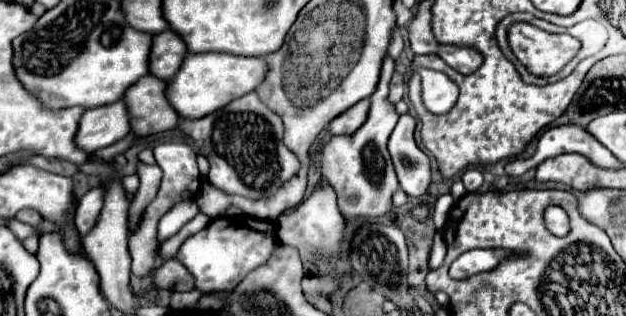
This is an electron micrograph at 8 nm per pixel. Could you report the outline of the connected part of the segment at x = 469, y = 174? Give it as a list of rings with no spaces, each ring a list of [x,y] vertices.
[[[468,169],[464,175],[462,175],[462,181],[464,181],[464,187],[468,193],[474,193],[480,189],[480,185],[484,183],[484,177],[478,169]]]

